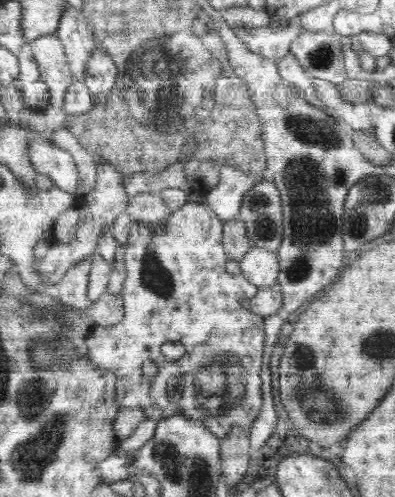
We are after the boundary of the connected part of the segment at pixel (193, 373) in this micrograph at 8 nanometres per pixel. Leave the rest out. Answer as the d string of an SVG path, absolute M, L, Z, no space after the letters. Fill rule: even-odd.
M187 202L178 210L173 211L162 225L145 224L133 220L131 222L130 236L128 236L128 242L126 248L123 249L122 255L123 279L121 297L123 298L125 315L114 326L106 328L94 326L92 334L85 339L86 347L88 348L86 354L88 354L88 359L94 363L94 367L108 370L110 374L116 375L116 401L121 408L140 408L144 411L146 418L154 418L157 421L170 416L172 413L182 413L192 420L204 422L206 429L219 439L223 439L232 427L240 427L246 430L250 428L252 422L256 420L260 408L262 408L261 370L264 354L264 335L266 334L264 318L254 314L242 305L242 300L250 300L259 287L254 286L242 273L238 276L233 276L231 273L226 272L227 254L223 249L222 237L223 221L204 202ZM167 342L180 342L180 344L184 345L186 353L180 360L170 362L163 356L161 348ZM146 360L154 362L156 367L158 367L158 372L150 379L145 378L141 372Z

